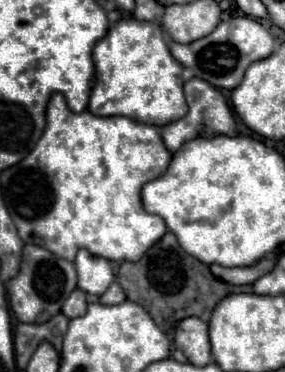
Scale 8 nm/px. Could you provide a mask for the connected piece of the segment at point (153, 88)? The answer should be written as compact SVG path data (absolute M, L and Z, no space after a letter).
M125 18L117 22L109 30L109 34L97 42L93 48L93 62L95 62L95 86L89 100L89 112L95 116L127 116L141 124L163 126L167 120L179 120L179 116L187 114L187 102L183 96L183 80L181 72L183 66L171 56L167 38L163 30L155 22L139 22L135 18Z

